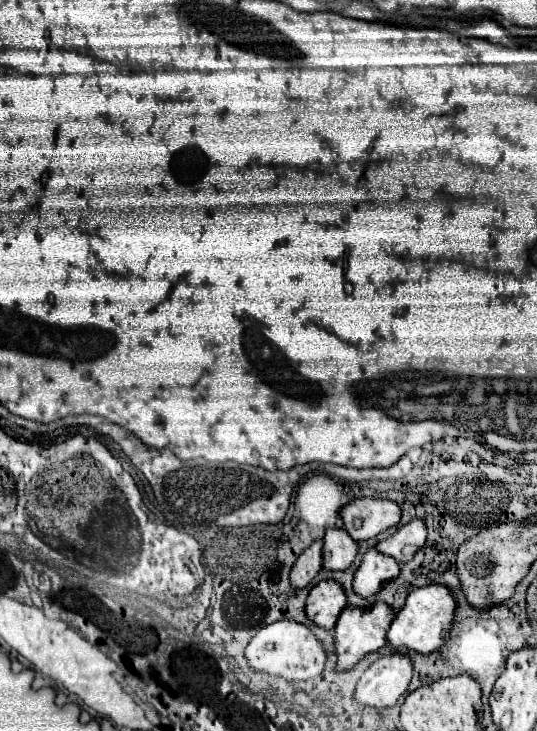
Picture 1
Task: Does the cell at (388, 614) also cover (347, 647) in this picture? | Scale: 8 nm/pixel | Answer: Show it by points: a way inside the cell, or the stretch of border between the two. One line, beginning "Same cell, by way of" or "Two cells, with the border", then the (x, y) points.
Same cell, by way of (366, 625)

